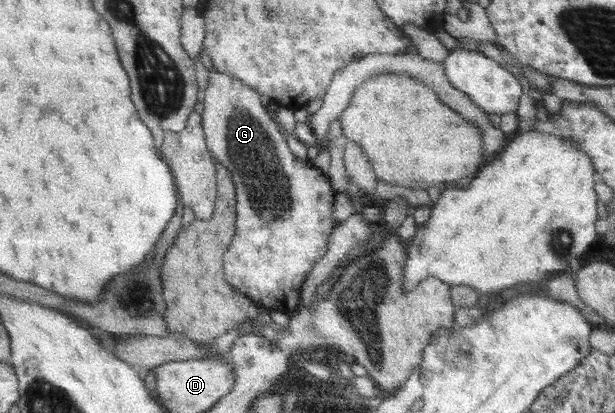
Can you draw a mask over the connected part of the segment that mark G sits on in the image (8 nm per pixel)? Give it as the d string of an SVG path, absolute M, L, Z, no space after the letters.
M212 67L203 101L205 108L201 114L209 150L215 161L234 173L234 184L237 185L237 232L225 255L226 280L252 298L254 303L264 305L270 314L271 311L282 311L295 315L302 299L301 288L316 261L326 254L330 233L334 225L338 226L332 219L331 209L336 191L326 173L294 156L281 125L268 115L268 109L262 105L260 93L242 78L218 72Z

